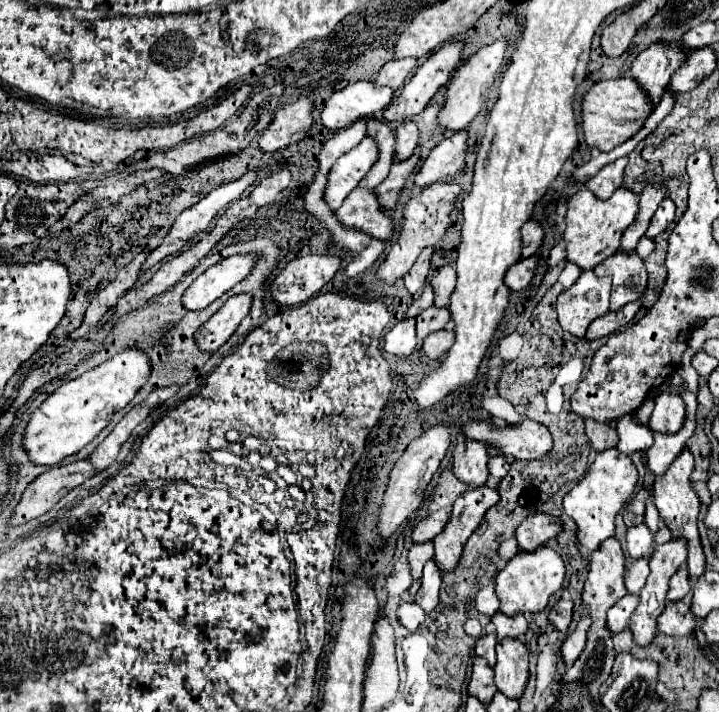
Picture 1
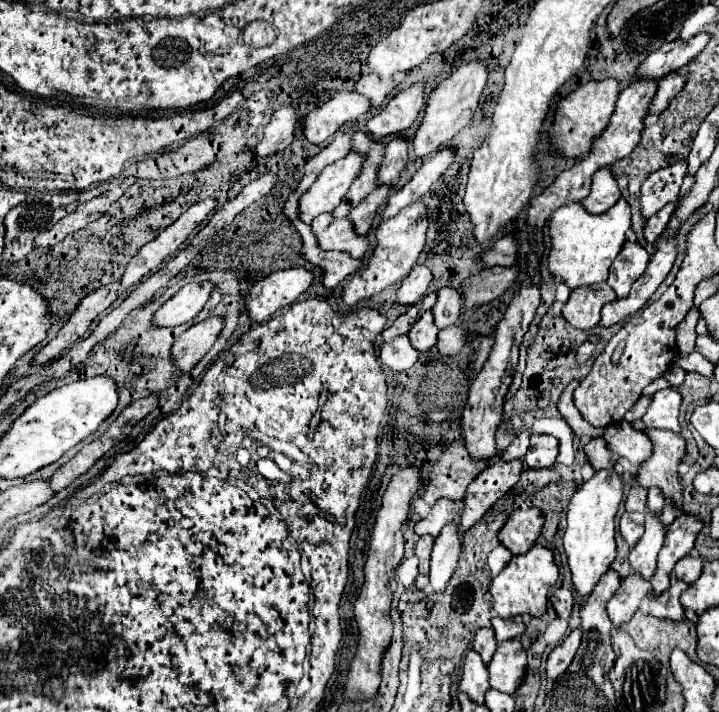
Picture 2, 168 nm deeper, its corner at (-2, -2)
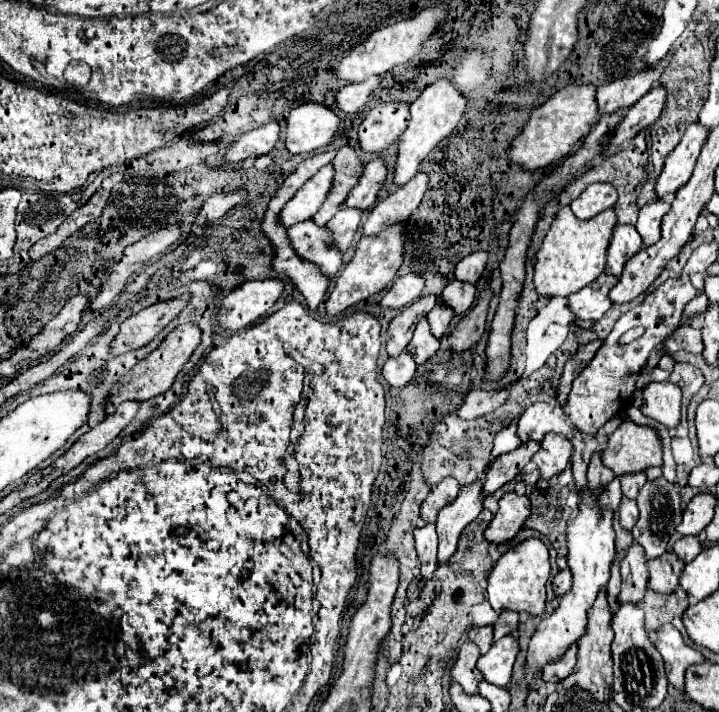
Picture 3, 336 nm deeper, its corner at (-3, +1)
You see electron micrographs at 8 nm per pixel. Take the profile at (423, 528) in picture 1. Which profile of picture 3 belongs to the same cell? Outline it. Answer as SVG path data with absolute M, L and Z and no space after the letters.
M444 478L440 484L436 484L430 490L428 498L422 502L422 510L420 510L422 520L436 522L438 512L458 496L458 490L460 490L460 484L456 484L456 480L452 478Z

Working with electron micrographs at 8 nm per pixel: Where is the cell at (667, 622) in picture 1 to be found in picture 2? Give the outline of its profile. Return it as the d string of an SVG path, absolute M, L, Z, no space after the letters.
M671 579L671 587L667 591L663 591L657 599L651 599L651 615L655 615L657 619L671 619L671 621L683 621L685 613L683 613L683 605L681 605L681 593L687 591L689 585L685 585L683 581Z

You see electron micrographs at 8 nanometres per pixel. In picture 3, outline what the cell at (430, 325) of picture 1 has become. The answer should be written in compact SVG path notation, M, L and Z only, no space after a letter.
M426 318L420 320L406 352L414 358L416 364L424 364L426 360L430 360L436 354L438 348L440 348L440 342L432 336L432 332L428 328L428 320Z

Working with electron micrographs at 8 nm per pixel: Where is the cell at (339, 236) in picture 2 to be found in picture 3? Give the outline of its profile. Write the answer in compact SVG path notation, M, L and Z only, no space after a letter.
M306 220L294 224L286 232L294 252L302 260L320 266L320 272L324 272L324 276L328 278L336 276L342 266L342 254L332 244L324 244L324 236L328 236L324 226L316 226L312 220Z

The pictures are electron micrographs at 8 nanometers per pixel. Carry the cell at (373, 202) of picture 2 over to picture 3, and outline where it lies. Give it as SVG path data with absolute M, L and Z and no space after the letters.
M338 210L336 216L326 224L336 250L340 250L340 252L348 250L348 246L354 240L354 234L360 226L360 220L362 220L362 212L358 212L358 210Z

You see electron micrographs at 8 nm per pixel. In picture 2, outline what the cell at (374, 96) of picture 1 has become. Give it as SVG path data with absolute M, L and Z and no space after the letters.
M341 91L333 95L319 109L305 117L305 137L311 143L327 141L341 125L357 121L373 111L371 101L357 91Z

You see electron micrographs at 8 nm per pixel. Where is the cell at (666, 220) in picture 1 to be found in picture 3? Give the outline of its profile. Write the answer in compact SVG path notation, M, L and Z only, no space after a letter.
M656 200L652 204L646 204L640 210L636 228L642 236L644 246L652 246L660 240L660 222L662 222L662 216L668 212L668 208L670 208L670 204L662 202L662 200Z

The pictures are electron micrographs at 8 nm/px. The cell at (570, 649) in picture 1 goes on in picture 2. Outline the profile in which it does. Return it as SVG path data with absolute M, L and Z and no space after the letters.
M581 627L573 629L569 633L569 637L549 653L549 659L547 659L547 677L559 677L561 673L567 671L567 667L571 665L575 653L579 649L581 635L583 635Z

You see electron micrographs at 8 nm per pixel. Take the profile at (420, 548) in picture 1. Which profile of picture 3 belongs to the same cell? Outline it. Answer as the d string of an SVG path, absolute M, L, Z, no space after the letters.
M424 524L424 526L416 528L414 538L416 538L418 560L422 564L420 572L422 572L424 578L432 578L434 570L438 568L438 560L436 560L436 546L438 546L436 526L434 524Z

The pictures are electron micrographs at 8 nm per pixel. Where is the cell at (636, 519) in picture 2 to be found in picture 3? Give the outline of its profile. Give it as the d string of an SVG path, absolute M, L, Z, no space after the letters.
M622 498L622 504L620 504L620 524L622 528L630 530L638 520L638 506L636 506L636 500L628 500L628 498Z

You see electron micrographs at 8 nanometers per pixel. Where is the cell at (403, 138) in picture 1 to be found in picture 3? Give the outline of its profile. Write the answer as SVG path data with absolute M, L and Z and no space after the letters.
M378 156L364 166L358 184L348 192L342 208L356 208L362 212L372 208L384 178L386 178L386 162Z

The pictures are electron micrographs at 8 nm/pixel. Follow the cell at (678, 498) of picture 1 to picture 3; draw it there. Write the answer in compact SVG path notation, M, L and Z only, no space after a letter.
M622 422L610 434L602 450L602 462L616 476L646 470L646 466L662 466L662 444L650 426Z

